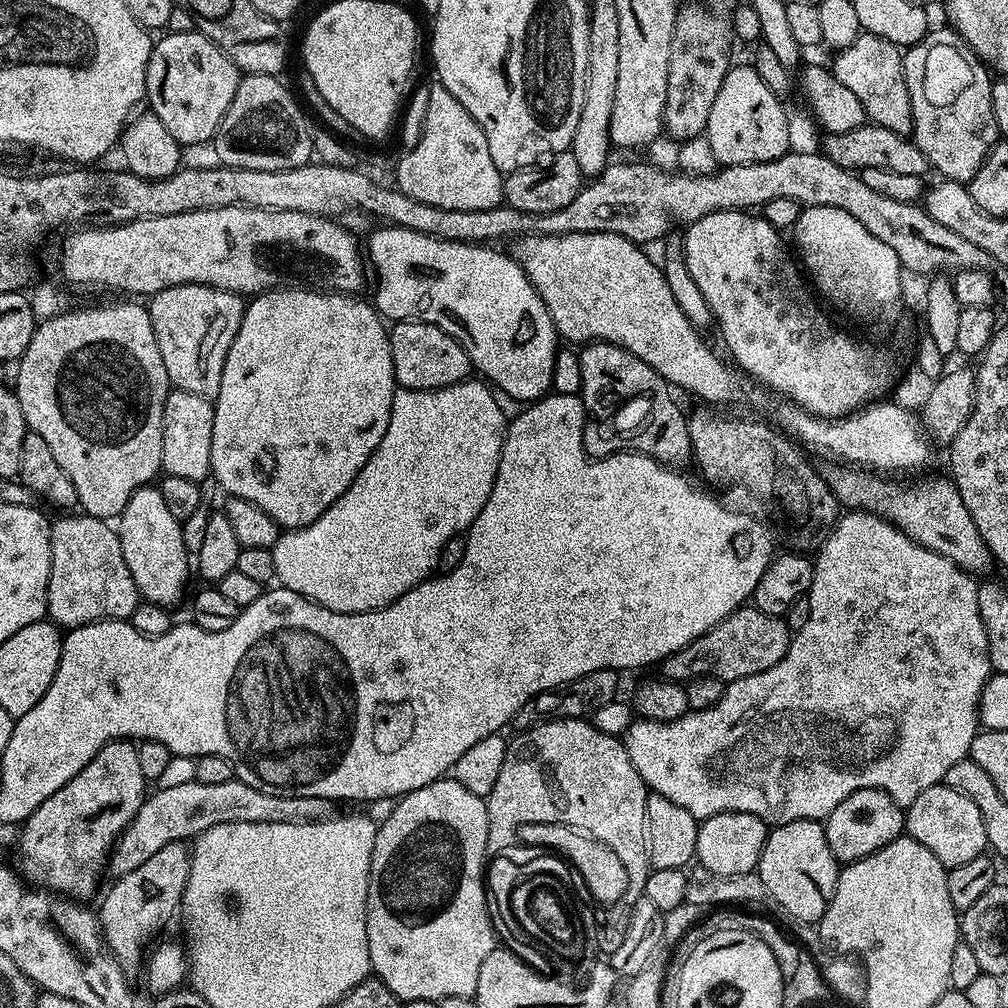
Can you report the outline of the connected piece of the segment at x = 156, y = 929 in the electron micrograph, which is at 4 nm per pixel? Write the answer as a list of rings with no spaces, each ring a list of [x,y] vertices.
[[[177,842],[162,846],[158,854],[150,854],[150,859],[142,862],[138,870],[130,870],[130,874],[111,881],[112,889],[105,894],[104,901],[98,907],[100,935],[103,936],[108,951],[116,956],[117,962],[124,965],[125,969],[141,967],[146,949],[171,922],[172,915],[181,911],[191,869],[192,853],[189,845]]]

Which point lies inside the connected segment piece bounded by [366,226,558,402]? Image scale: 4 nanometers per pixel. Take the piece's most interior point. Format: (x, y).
(482, 298)

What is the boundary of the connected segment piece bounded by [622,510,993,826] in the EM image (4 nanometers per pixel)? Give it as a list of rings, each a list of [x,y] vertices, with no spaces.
[[[845,511],[832,525],[830,535],[832,537],[821,546],[820,553],[814,556],[816,573],[807,595],[810,618],[802,630],[794,633],[792,645],[782,662],[770,666],[770,670],[762,670],[762,674],[750,674],[750,678],[732,681],[725,687],[719,702],[706,710],[690,710],[682,718],[673,720],[636,718],[624,731],[622,739],[630,754],[630,762],[634,762],[634,770],[638,770],[644,784],[651,791],[662,794],[662,798],[670,798],[670,802],[685,808],[697,822],[723,812],[754,814],[769,826],[789,824],[795,820],[823,822],[838,802],[846,802],[850,794],[867,788],[882,790],[890,794],[896,804],[907,806],[918,798],[918,794],[922,794],[922,790],[930,790],[930,786],[941,783],[946,770],[950,770],[954,762],[969,759],[968,751],[981,727],[980,695],[988,677],[993,675],[992,664],[988,660],[986,630],[982,614],[978,614],[977,581],[972,581],[975,579],[950,562],[950,558],[934,550],[926,550],[926,546],[914,542],[890,521],[872,512]]]

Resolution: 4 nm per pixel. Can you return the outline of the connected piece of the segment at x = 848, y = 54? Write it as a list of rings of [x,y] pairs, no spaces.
[[[864,32],[850,47],[835,53],[836,61],[830,64],[830,71],[862,102],[864,115],[869,121],[886,130],[894,130],[894,134],[912,135],[912,103],[910,102],[910,90],[906,86],[904,77],[904,58],[902,49],[894,42],[886,42],[886,38],[878,38],[874,34]]]

